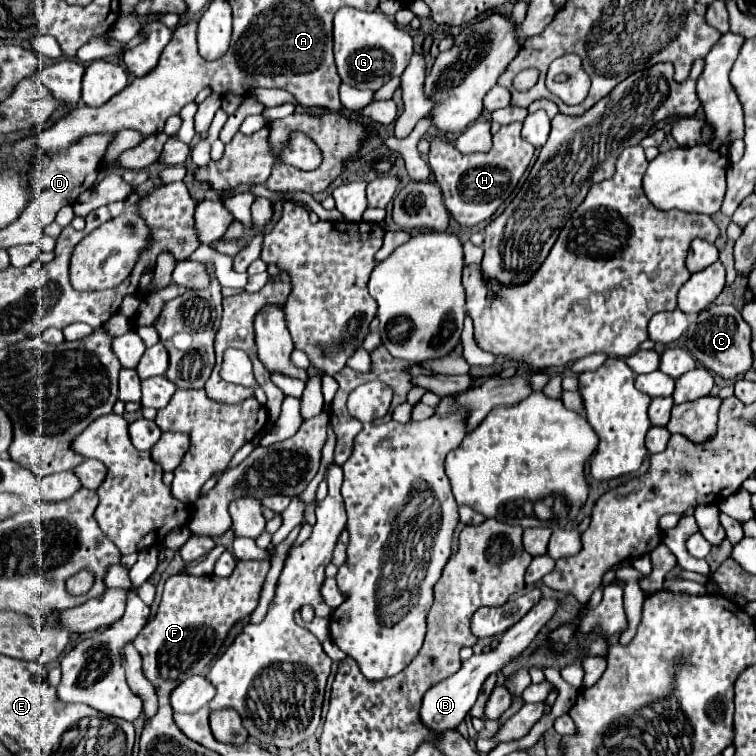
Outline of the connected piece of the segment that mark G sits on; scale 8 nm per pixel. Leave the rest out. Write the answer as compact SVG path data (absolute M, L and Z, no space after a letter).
M342 7L334 17L334 57L346 85L356 89L380 89L388 77L404 73L412 57L412 37L380 9L366 13Z

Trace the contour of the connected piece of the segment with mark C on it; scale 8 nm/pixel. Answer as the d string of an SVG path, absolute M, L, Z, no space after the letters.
M710 305L704 311L700 311L686 329L688 351L708 371L718 373L724 379L734 379L752 367L750 339L752 339L750 325L742 319L740 311L734 305Z

